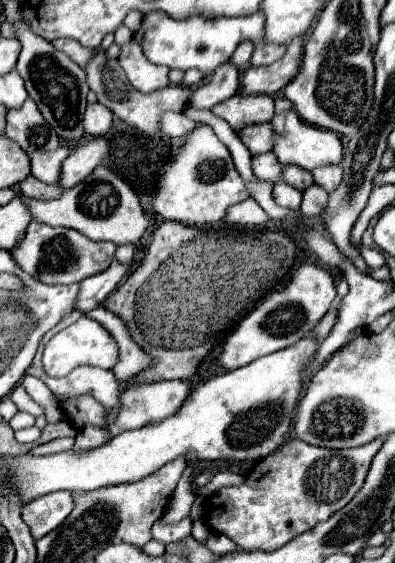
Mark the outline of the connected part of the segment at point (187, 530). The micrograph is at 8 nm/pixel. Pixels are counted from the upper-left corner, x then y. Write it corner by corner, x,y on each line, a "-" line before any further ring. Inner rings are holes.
189,516
183,518
183,520
179,520
179,522
175,522
175,524
169,524
165,520
159,520
153,526
153,538
155,540
161,540
165,544
177,542
177,540
189,536
189,534
191,534
191,518

